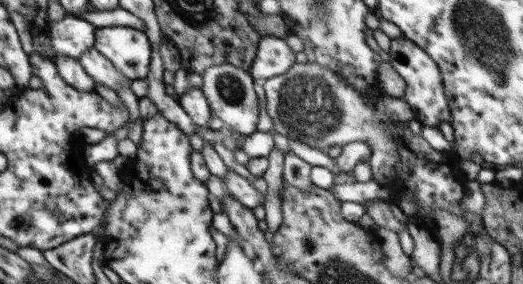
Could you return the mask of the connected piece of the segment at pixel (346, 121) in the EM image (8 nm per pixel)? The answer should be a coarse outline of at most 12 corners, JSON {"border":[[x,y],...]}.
{"border":[[317,63],[263,82],[273,132],[326,153],[371,145],[372,179],[401,165],[391,128],[419,121]]}

